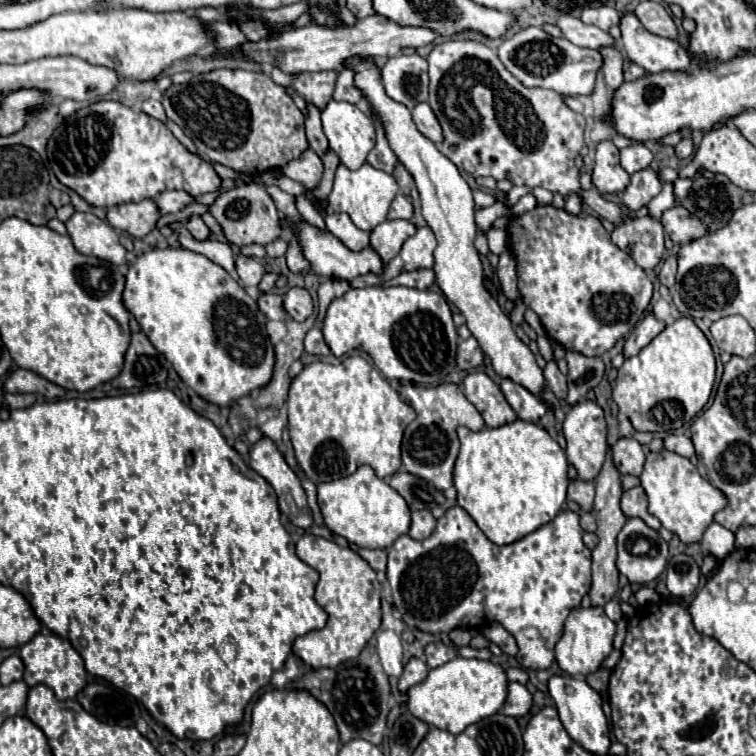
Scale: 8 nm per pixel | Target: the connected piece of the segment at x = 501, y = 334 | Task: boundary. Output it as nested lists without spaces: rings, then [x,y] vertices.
[[[352,57],[344,61],[344,67],[354,71],[354,83],[364,93],[364,99],[370,105],[372,113],[380,119],[380,125],[384,127],[390,149],[396,153],[398,161],[406,167],[406,171],[416,181],[416,189],[420,193],[422,217],[426,219],[428,227],[432,229],[438,241],[438,247],[434,251],[434,259],[436,259],[434,271],[436,271],[438,287],[444,291],[446,299],[460,309],[470,333],[476,337],[480,349],[490,359],[494,371],[500,377],[512,379],[514,383],[528,389],[532,395],[540,397],[540,393],[546,389],[546,379],[542,375],[542,369],[536,365],[536,359],[532,351],[528,349],[528,345],[524,345],[516,337],[510,325],[510,319],[504,315],[496,299],[484,287],[482,263],[474,247],[476,221],[474,221],[472,191],[468,183],[462,179],[456,165],[448,157],[444,157],[438,151],[438,147],[416,129],[410,109],[404,107],[402,103],[396,103],[394,99],[386,95],[376,59]]]

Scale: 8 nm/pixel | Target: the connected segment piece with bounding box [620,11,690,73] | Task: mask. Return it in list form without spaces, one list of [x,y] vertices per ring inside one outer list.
[[[632,11],[620,13],[620,31],[626,55],[648,73],[688,71],[690,59],[680,43],[648,33]]]

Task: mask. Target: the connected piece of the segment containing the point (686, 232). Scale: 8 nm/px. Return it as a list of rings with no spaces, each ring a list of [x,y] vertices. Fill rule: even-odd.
[[[682,205],[664,211],[660,221],[674,243],[688,243],[710,233],[708,227],[704,227],[704,223],[700,223],[700,219],[696,219],[696,215],[692,215]]]

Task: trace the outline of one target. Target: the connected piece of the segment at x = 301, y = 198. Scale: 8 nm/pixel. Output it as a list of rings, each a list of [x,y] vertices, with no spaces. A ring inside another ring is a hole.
[[[298,195],[298,197],[294,197],[294,203],[296,203],[298,213],[300,213],[310,225],[324,229],[324,217],[316,211],[314,201],[312,201],[308,195]]]

